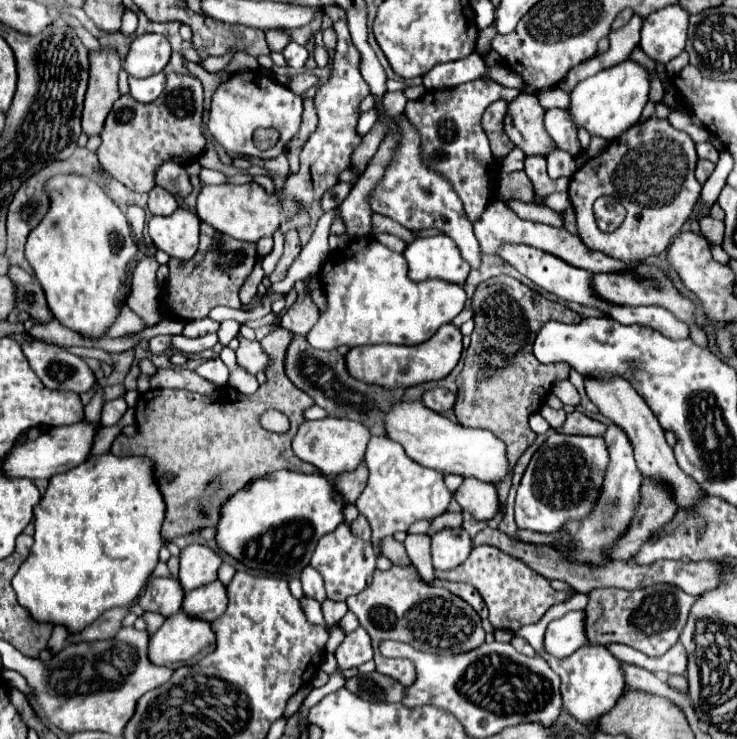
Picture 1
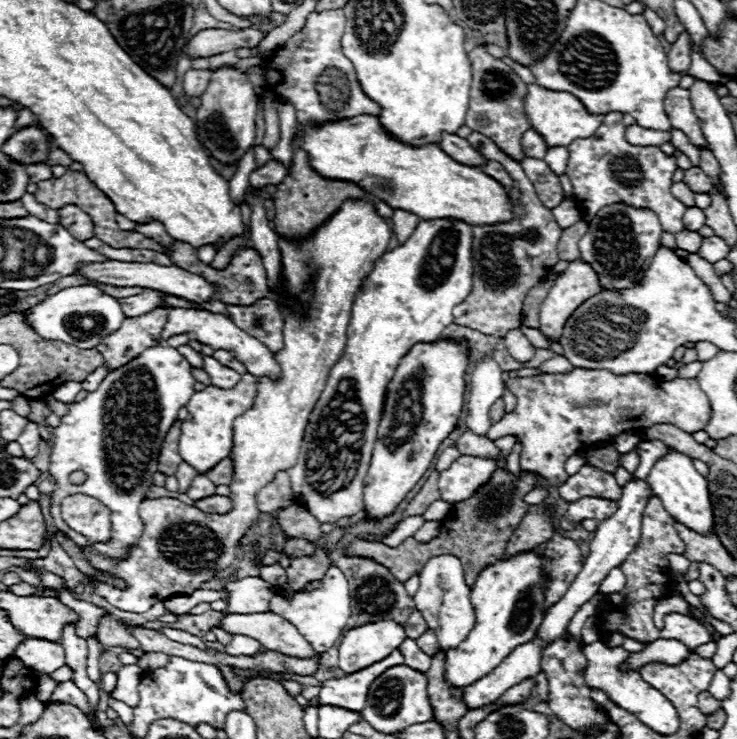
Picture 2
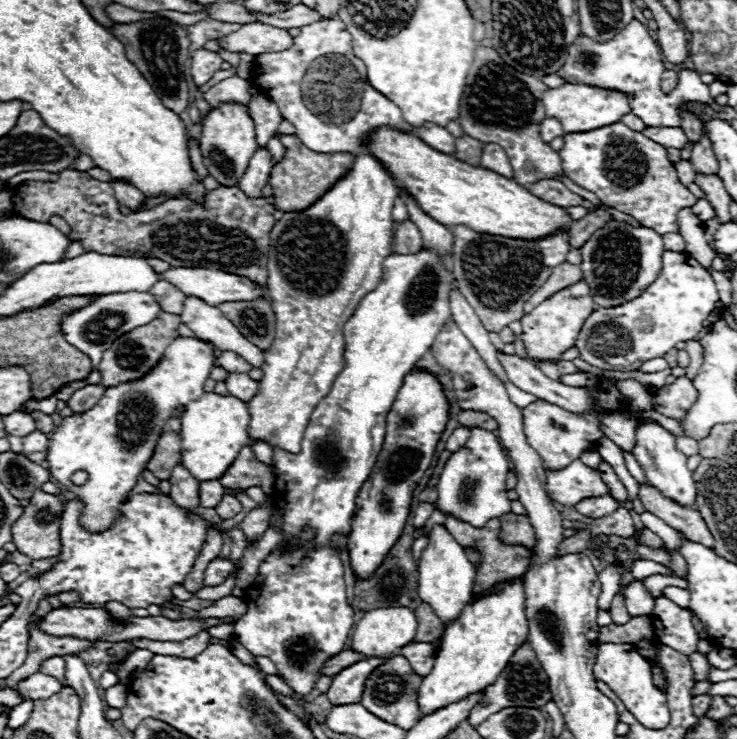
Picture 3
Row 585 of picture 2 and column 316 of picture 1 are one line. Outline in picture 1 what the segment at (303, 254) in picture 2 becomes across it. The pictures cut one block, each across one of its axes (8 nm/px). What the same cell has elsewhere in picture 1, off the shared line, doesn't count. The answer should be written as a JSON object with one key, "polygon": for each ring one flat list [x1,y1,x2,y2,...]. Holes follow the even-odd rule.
{"polygon":[[344,20,334,24,338,34,336,54,330,66,328,82,324,82,314,96,318,126,302,146,300,154,300,170,296,174,288,174,284,178,282,196,278,192,266,192,260,184,220,184,220,186,202,186,198,196,198,216,208,222,218,232,224,232,236,240,258,242,260,238,274,236,274,232,282,226,284,220,290,220,298,214,304,204,318,202,328,188,338,182,342,170,350,168,352,154,360,146,362,136,356,132,356,124,360,118,360,102,370,94,368,84,360,76,360,52,352,44,352,36]]}

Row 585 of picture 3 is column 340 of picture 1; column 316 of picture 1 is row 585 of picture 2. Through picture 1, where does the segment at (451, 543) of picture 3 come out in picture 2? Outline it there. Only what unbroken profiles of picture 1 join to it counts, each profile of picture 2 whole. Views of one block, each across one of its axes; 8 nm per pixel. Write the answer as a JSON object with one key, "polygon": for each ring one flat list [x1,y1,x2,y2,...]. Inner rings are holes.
{"polygon":[[442,554,430,558,420,572,420,588,414,596,416,610,428,620,428,626,436,632,442,650,460,644,468,632,474,628,474,608,470,604,470,586,464,582,462,562,452,554]]}

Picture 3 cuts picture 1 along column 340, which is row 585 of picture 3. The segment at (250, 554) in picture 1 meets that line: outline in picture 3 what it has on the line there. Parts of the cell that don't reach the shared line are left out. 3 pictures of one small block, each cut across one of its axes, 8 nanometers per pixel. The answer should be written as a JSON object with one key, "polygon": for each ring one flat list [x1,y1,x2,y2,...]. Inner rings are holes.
{"polygon":[[520,580,504,582,484,596,476,596,454,620,446,626,444,636,436,648,434,668,422,678,418,692,420,716,428,716,438,708,458,702,464,696,482,692,504,670,512,652,526,642,528,618,524,614,524,586]]}

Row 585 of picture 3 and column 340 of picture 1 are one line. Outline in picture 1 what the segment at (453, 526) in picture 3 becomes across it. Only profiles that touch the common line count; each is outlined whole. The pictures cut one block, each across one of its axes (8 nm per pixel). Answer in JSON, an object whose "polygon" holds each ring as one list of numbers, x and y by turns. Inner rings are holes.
{"polygon":[[360,464,354,472,344,472,334,478,334,488,344,496,344,504,354,504,368,480,366,464]]}

